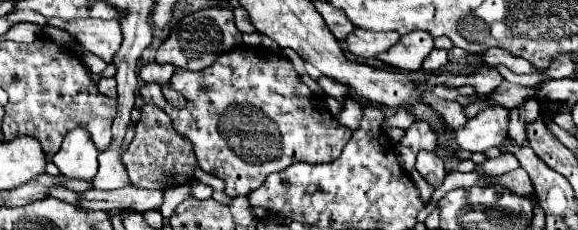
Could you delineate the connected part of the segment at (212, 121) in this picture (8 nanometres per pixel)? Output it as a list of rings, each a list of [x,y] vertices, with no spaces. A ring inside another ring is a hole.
[[[238,46],[228,54],[220,54],[220,58],[216,58],[216,62],[208,66],[208,70],[192,72],[188,68],[176,68],[174,76],[170,78],[170,88],[178,90],[188,100],[186,108],[172,108],[164,100],[160,84],[144,84],[140,88],[140,98],[146,104],[160,106],[172,118],[176,130],[190,138],[196,146],[200,168],[208,174],[222,178],[226,184],[226,194],[232,198],[238,194],[248,196],[266,180],[268,174],[280,172],[294,162],[320,164],[336,160],[342,154],[348,138],[352,136],[350,128],[342,126],[328,112],[324,102],[316,100],[318,96],[314,96],[314,92],[300,82],[292,62],[280,56],[280,52],[254,46]],[[202,86],[206,86],[208,92],[202,92]]]

